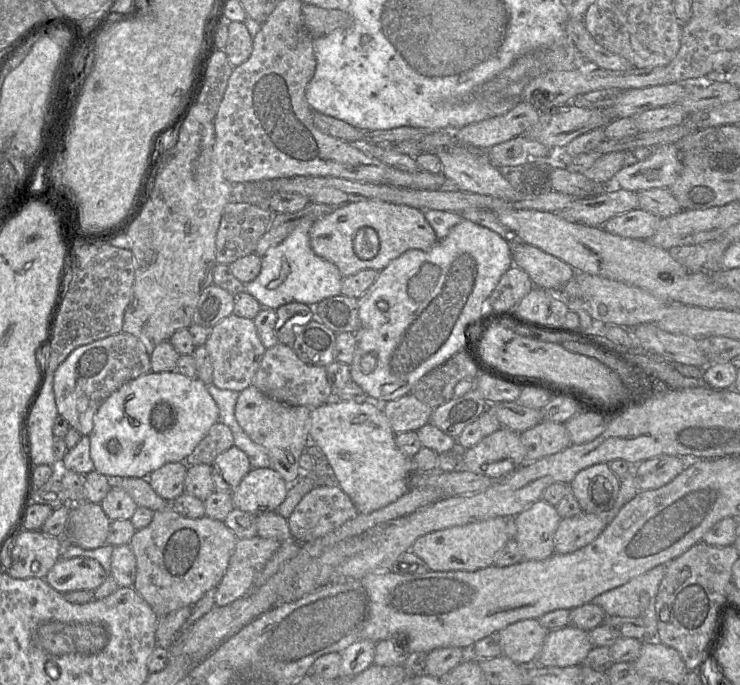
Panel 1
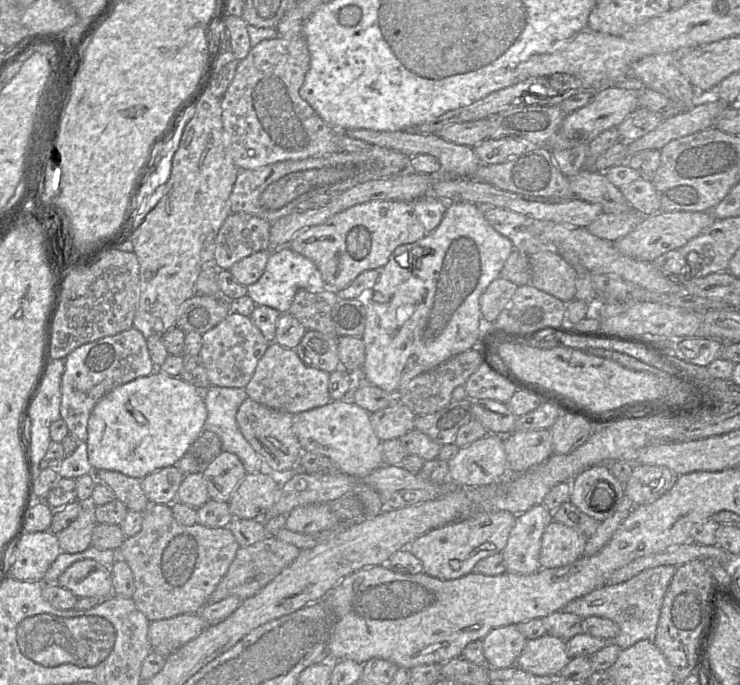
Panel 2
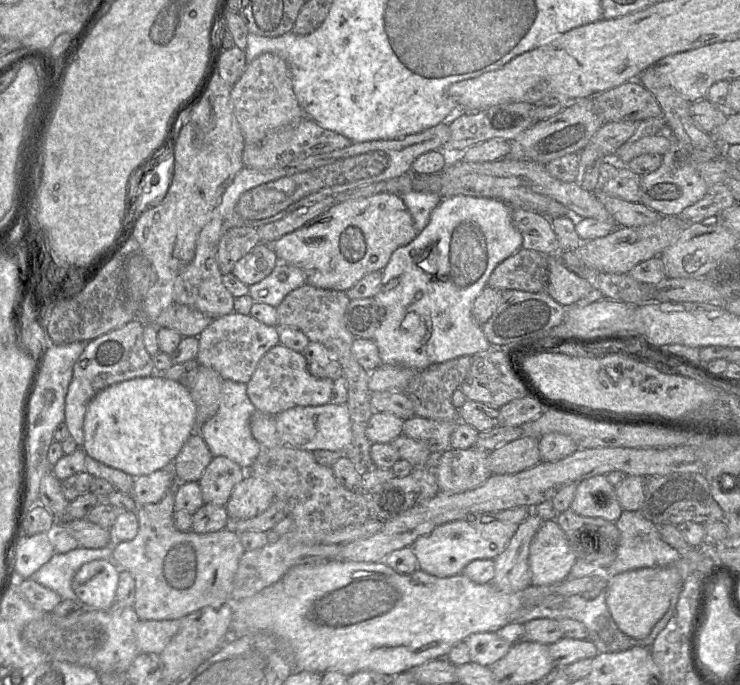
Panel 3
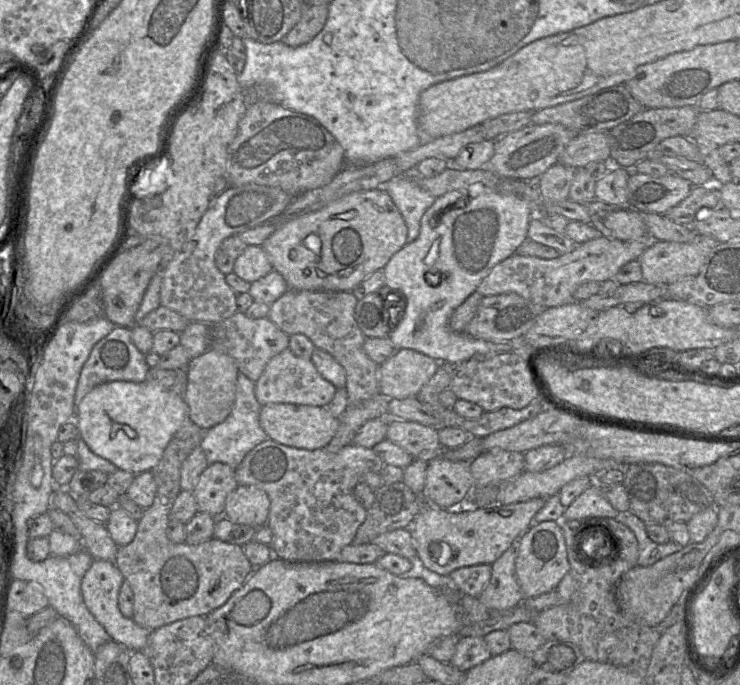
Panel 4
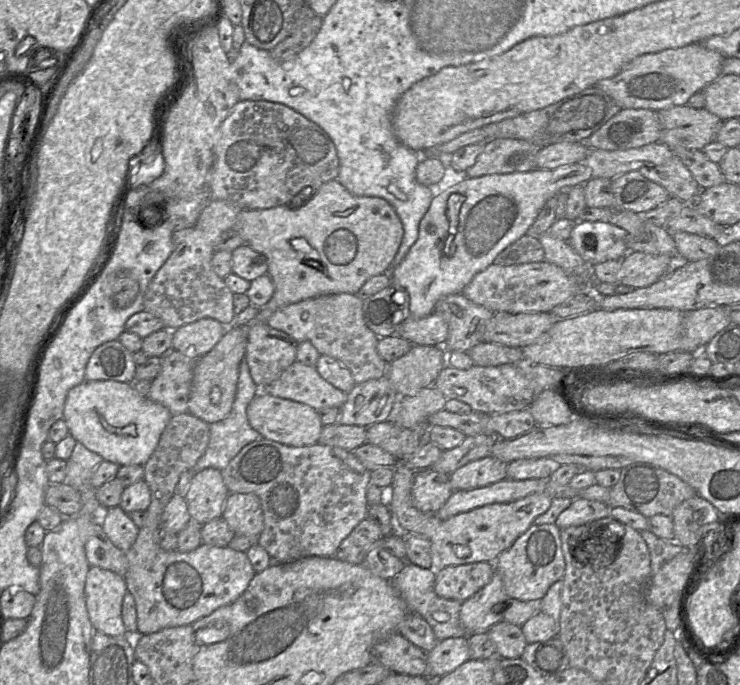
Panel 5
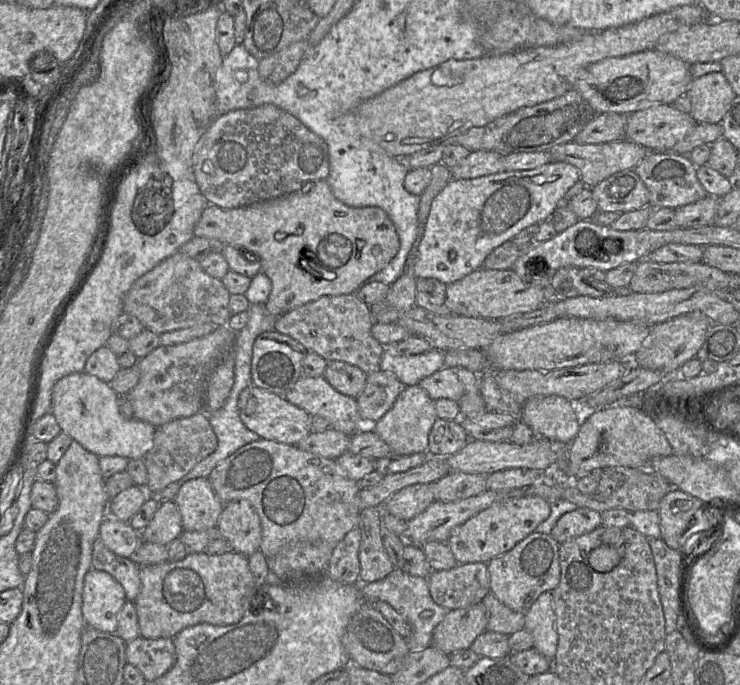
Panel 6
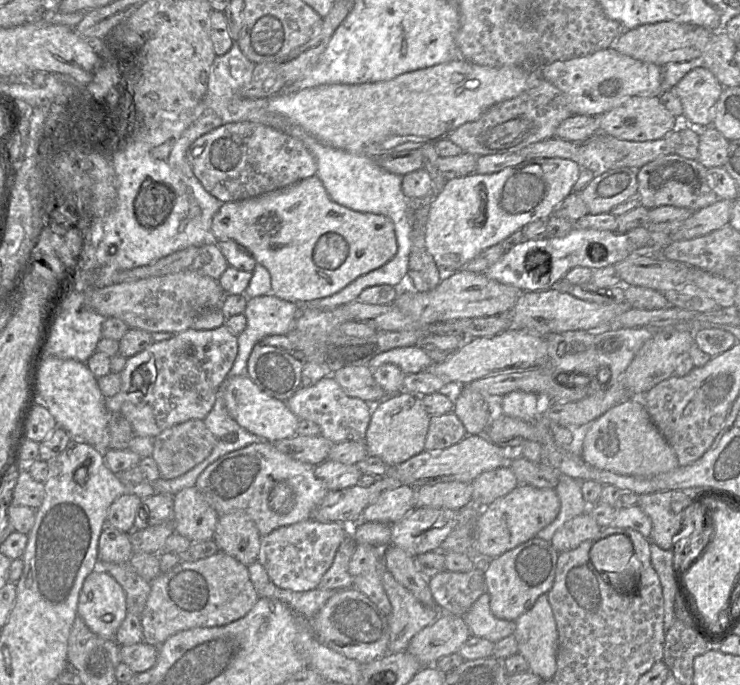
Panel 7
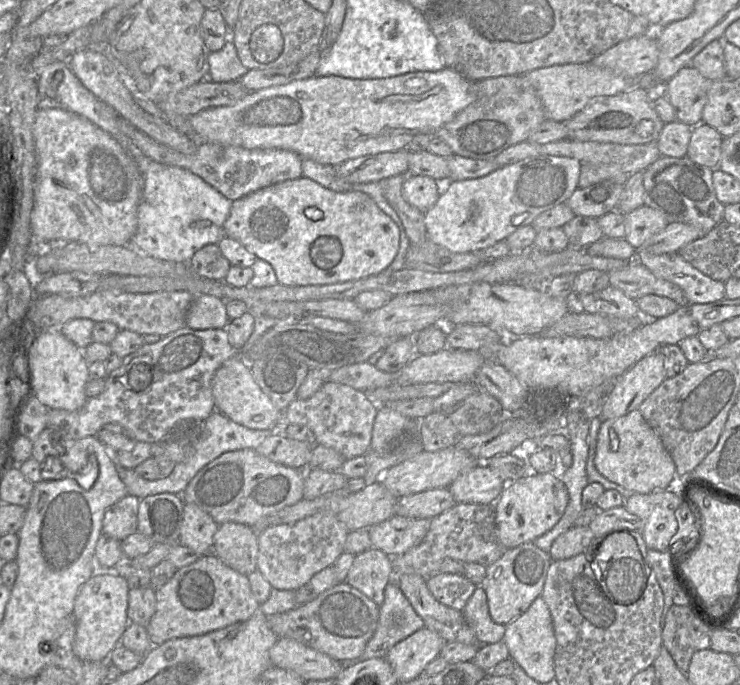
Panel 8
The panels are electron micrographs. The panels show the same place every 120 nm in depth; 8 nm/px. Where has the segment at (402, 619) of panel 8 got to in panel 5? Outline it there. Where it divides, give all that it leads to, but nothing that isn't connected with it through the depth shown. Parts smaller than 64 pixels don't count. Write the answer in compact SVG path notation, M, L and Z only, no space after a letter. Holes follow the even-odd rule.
M407 563L391 581L405 601L409 613L421 616L433 629L440 642L448 638L469 636L460 621L460 609L463 602L438 596L434 590L437 571L434 568L421 568Z

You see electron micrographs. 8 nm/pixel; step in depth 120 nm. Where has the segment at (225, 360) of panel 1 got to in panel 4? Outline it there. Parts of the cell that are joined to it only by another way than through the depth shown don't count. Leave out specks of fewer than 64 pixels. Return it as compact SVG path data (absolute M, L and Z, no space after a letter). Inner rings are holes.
M242 312L210 325L210 348L231 356L239 372L256 382L269 360L287 349L289 335L277 327L268 317L249 318Z

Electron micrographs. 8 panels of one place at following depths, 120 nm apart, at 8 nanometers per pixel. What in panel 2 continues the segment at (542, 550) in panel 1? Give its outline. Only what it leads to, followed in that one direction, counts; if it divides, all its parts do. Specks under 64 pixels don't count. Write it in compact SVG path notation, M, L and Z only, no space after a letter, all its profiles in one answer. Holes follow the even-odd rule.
M543 503L537 504L516 516L513 529L508 542L502 551L506 572L529 575L541 569L540 551L541 539L546 527L553 521L553 512L549 511Z

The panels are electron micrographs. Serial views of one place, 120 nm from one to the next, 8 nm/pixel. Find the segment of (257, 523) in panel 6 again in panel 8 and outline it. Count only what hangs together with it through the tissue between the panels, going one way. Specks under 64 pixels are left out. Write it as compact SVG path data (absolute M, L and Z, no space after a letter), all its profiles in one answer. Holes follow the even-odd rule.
M223 523L214 535L212 552L228 567L249 576L258 570L258 533L246 524Z

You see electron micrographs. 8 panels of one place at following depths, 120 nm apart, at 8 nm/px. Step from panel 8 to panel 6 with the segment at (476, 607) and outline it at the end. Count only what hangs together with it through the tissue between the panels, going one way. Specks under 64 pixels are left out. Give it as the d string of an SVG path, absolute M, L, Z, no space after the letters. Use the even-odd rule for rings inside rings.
M491 591L481 602L486 609L487 631L509 636L524 628L525 614L516 612L501 603Z

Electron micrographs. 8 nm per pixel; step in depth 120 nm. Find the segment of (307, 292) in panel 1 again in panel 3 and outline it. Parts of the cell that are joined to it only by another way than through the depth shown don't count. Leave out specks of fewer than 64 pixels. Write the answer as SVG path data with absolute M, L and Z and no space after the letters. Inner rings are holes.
M278 262L269 275L249 286L248 294L254 302L277 307L288 293L305 283L306 275L301 268Z

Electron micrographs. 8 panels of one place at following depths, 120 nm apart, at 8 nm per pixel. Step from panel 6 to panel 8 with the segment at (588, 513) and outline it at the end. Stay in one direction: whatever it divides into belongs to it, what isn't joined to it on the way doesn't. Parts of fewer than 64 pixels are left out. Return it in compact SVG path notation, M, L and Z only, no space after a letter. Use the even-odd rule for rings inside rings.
M573 526L558 536L550 549L552 561L574 557L590 545L594 534L589 526Z

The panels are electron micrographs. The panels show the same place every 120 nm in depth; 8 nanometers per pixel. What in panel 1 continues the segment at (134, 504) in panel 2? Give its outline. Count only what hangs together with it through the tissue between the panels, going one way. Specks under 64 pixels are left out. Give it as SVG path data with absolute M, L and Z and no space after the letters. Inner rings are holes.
M110 478L112 487L121 487L134 500L138 507L145 507L152 511L161 511L171 507L171 503L160 497L142 478Z

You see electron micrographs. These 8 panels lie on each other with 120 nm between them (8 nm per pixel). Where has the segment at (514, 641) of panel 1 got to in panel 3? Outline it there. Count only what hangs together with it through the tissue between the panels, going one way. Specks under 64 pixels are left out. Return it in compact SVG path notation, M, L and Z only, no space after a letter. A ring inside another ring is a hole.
M497 632L475 633L463 642L468 646L471 662L487 667L503 658L512 647Z

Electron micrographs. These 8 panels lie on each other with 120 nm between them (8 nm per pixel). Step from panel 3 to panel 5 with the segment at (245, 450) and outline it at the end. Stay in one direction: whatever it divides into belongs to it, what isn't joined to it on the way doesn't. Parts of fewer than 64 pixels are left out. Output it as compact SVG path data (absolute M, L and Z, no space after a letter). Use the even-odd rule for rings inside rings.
M243 359L239 368L237 392L232 409L223 420L209 424L209 443L204 454L197 461L194 467L195 473L207 468L215 468L222 471L242 450L242 448L253 441L263 438L262 435L250 425L246 413L247 406L259 392L260 388L251 377L248 363Z

